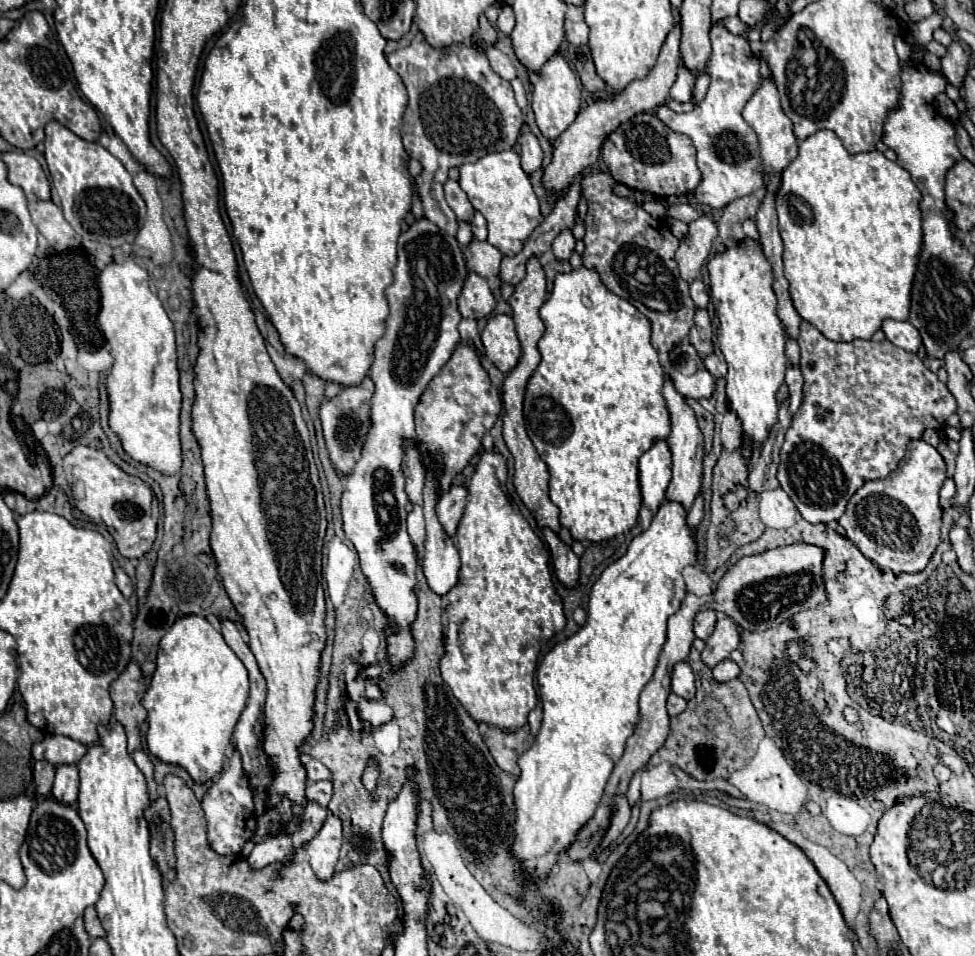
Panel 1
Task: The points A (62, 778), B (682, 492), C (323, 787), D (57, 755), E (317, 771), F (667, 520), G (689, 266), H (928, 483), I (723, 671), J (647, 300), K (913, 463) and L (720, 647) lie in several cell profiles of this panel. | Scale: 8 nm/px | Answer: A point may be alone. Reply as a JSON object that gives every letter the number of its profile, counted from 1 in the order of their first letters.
{"A":1,"B":2,"C":3,"D":4,"E":5,"F":6,"G":7,"H":8,"I":9,"J":10,"K":8,"L":11}

